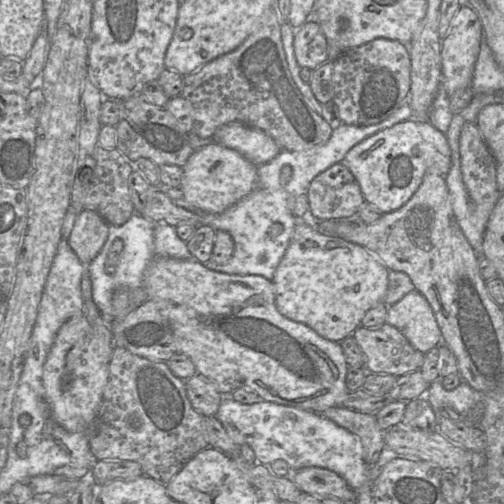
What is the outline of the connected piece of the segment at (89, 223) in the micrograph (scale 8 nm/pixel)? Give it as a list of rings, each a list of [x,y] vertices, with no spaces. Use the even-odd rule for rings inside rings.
[[[82,210],[78,213],[68,243],[85,266],[102,249],[108,237],[109,225],[95,211]]]

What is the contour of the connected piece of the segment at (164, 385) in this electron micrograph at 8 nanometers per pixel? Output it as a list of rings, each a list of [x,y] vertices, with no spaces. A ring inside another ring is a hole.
[[[114,346],[108,381],[88,433],[90,450],[97,461],[135,461],[145,476],[166,485],[194,455],[209,446],[203,419],[204,416],[193,408],[187,397],[185,381],[175,376],[164,361],[150,360]]]

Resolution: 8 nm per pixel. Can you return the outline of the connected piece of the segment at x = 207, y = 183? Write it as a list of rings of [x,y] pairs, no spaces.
[[[214,141],[195,150],[182,166],[182,170],[180,190],[183,198],[208,213],[225,211],[257,186],[257,166],[236,150]]]

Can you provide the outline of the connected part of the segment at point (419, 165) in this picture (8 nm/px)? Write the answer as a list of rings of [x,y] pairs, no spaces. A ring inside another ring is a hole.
[[[410,118],[409,120],[397,123],[397,124],[393,125],[392,127],[380,130],[380,131],[374,133],[373,135],[365,138],[364,140],[362,140],[361,142],[359,142],[358,144],[353,146],[347,152],[347,154],[345,155],[345,157],[341,163],[343,163],[355,177],[355,179],[361,189],[361,192],[364,196],[365,201],[369,202],[371,204],[374,204],[381,212],[388,213],[390,211],[398,209],[399,207],[401,207],[403,204],[405,204],[409,200],[409,198],[414,194],[414,192],[420,186],[420,184],[423,180],[424,174],[428,168],[437,167],[437,169],[443,175],[446,175],[449,172],[450,167],[451,167],[451,149],[449,147],[445,133],[436,129],[428,120],[417,120],[414,118]]]

